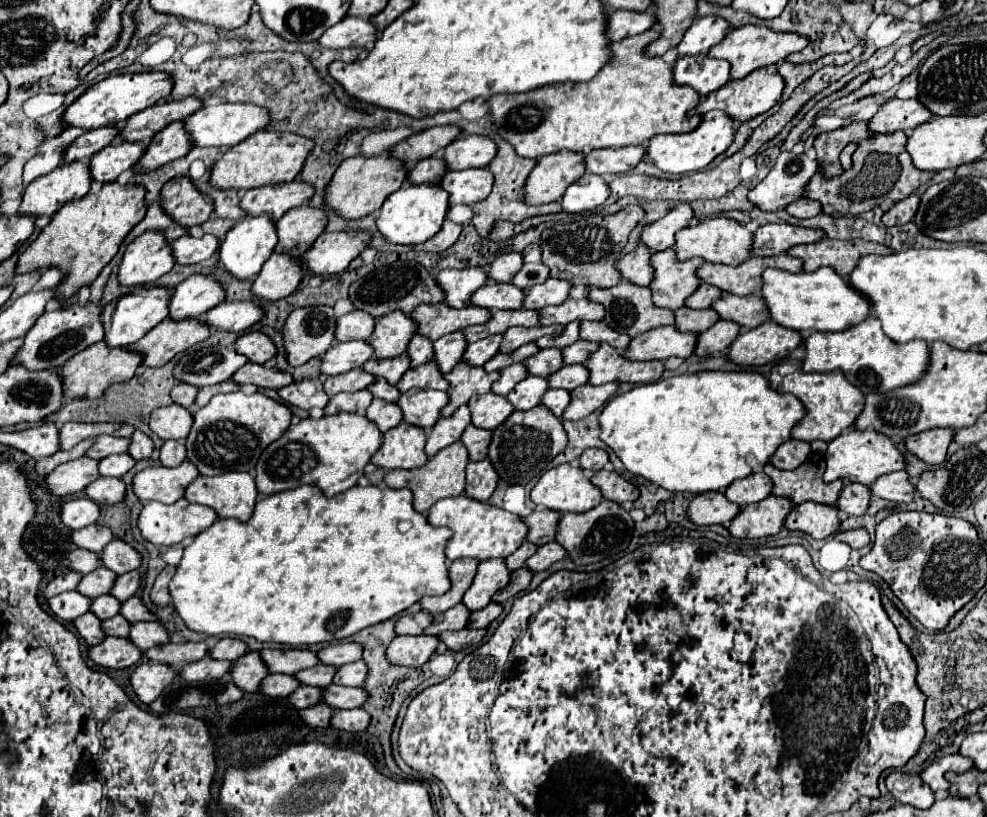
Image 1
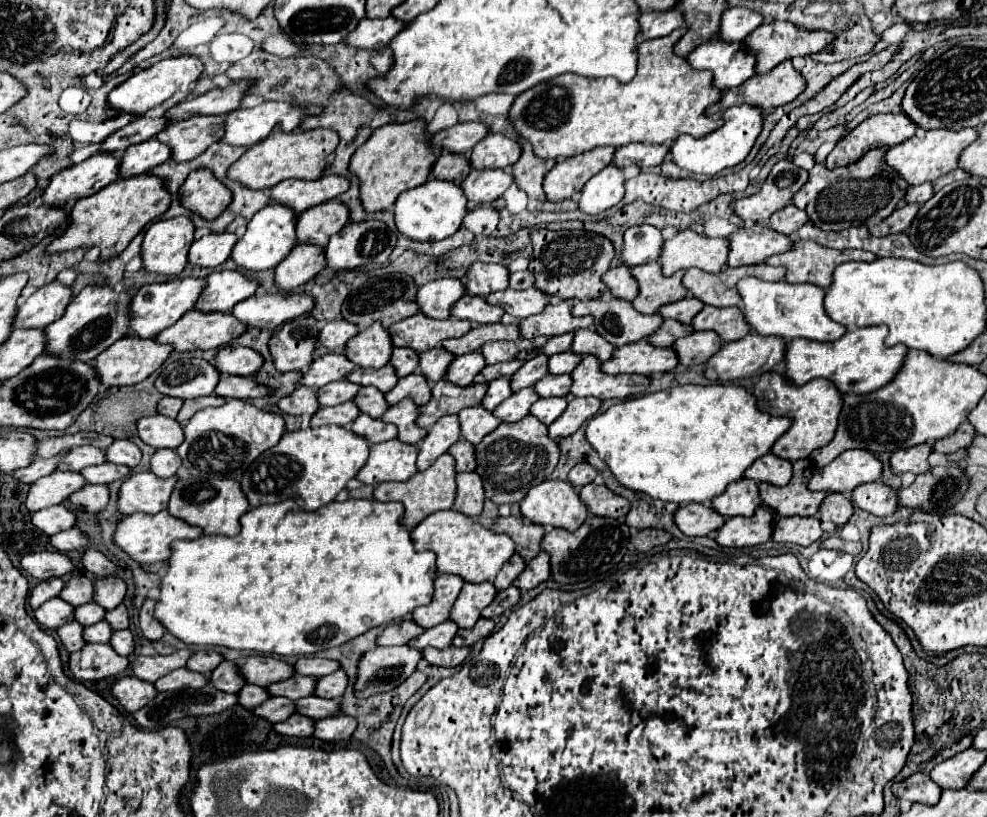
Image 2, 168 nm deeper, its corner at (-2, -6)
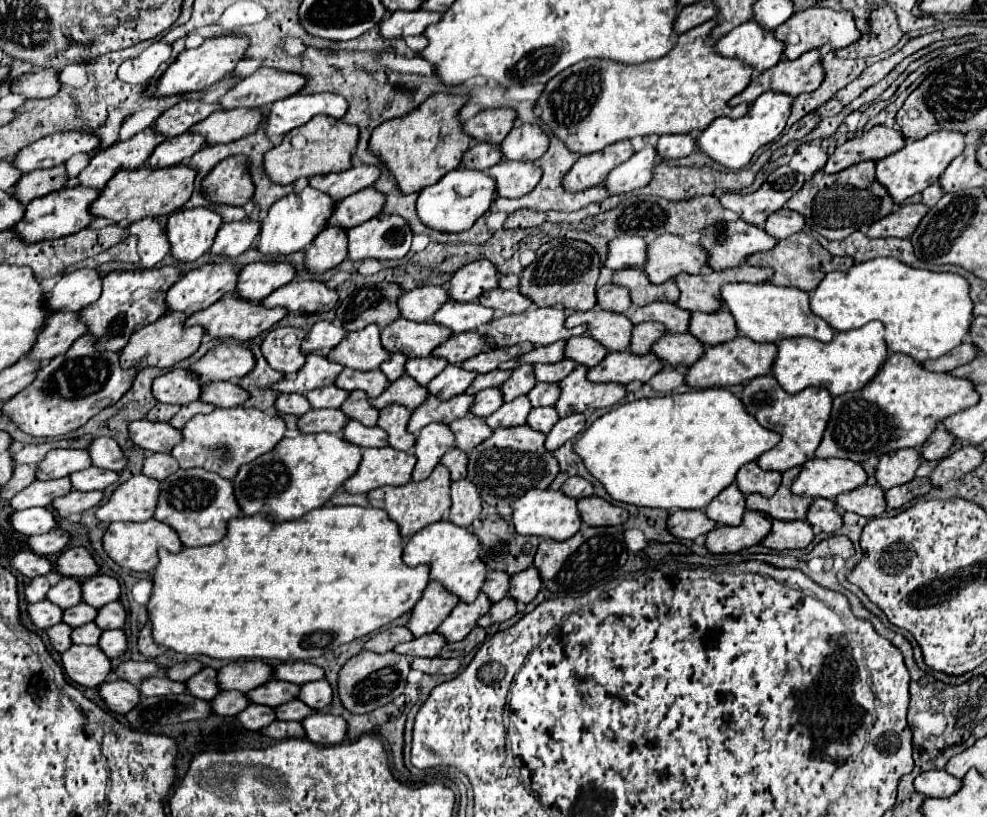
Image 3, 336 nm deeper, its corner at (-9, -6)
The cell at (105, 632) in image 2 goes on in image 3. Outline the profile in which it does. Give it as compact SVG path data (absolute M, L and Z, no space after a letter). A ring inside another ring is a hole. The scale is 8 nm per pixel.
M86 623L82 627L72 629L72 643L76 645L96 645L102 631L96 627L96 623Z

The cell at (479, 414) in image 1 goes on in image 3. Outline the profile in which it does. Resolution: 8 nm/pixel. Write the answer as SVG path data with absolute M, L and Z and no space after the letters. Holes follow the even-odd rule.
M468 413L464 419L452 421L448 427L454 433L454 447L466 453L492 435L492 429L486 425L486 421L480 417L474 417L472 413Z

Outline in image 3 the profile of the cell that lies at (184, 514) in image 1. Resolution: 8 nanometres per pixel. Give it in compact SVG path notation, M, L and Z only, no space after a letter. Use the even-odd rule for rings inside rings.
M150 519L144 523L110 523L102 537L102 547L116 565L120 565L122 569L140 571L140 573L150 573L156 567L158 547L164 547L170 553L182 551L182 543L176 531L172 531L172 527L166 527L164 523L158 523L156 519Z

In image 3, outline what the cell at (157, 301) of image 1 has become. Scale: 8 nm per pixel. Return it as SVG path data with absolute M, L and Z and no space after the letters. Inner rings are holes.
M230 261L206 263L188 271L176 287L168 291L170 311L182 311L192 315L210 307L226 293L232 293L238 283L238 269Z

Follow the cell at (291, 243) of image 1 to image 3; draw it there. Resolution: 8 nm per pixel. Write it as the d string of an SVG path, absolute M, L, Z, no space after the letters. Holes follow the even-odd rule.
M368 187L364 191L358 191L346 199L342 199L328 225L342 227L342 229L352 229L356 225L362 225L364 221L372 219L374 215L380 215L384 207L384 193L376 191L374 187Z

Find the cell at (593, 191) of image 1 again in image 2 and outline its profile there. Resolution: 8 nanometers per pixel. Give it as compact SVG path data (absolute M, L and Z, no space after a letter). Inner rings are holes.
M607 165L603 171L599 171L583 185L577 205L579 211L597 215L617 205L623 199L623 193L623 171L613 165Z

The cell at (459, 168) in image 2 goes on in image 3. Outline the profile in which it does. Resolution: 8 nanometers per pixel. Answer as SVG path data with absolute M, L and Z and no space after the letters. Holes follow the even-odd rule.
M476 143L464 155L462 165L478 169L478 171L484 171L484 169L490 169L492 165L500 163L502 157L504 155L500 151L500 143Z

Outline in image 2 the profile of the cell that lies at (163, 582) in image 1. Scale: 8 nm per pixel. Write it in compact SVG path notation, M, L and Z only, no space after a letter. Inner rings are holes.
M147 597L141 611L139 611L139 625L141 625L141 631L147 639L161 639L163 633L165 633L165 627L161 627L161 623L157 623L157 619L153 619L153 603L155 603L155 597Z

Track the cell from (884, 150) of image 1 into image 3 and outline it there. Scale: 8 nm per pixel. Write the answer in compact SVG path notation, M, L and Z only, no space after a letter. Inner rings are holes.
M858 163L840 173L826 175L818 171L812 179L804 183L804 187L788 199L786 207L798 211L806 219L806 227L820 233L826 239L844 239L850 233L858 231L862 225L870 225L886 215L890 215L894 201L886 193L886 189L874 177L876 163ZM822 229L822 231L820 231Z

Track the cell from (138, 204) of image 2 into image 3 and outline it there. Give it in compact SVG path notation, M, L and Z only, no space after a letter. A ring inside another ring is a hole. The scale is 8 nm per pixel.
M184 163L174 167L164 167L164 169L162 167L150 169L146 165L138 169L124 169L110 179L110 183L102 189L100 197L92 203L92 215L108 217L110 221L124 227L144 217L170 215L182 209L184 203L190 199L194 189L194 179L196 179L196 171Z

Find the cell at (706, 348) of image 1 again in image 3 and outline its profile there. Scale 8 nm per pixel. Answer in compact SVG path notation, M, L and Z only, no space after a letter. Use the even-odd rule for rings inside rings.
M666 333L666 335L662 335L662 339L658 339L652 345L650 353L654 353L666 365L690 367L692 363L696 363L702 357L704 345L690 333L682 333L682 335Z

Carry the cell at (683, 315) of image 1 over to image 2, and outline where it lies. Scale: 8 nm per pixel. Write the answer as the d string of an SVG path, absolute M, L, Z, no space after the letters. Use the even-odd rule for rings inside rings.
M665 319L663 325L657 329L657 333L653 333L649 337L649 343L657 345L657 347L671 347L671 343L675 343L679 337L685 335L693 335L693 325L685 325L685 323L677 323L675 319Z

